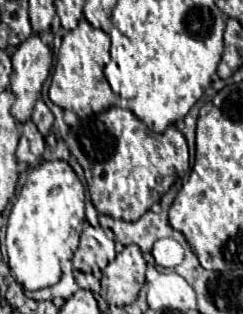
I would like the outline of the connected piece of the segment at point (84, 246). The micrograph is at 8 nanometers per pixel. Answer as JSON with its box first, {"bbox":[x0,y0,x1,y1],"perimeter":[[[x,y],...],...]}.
{"bbox":[72,222,116,272],"perimeter":[[[85,222],[83,231],[80,236],[80,241],[76,252],[72,258],[73,267],[81,272],[85,272],[86,264],[93,267],[93,265],[99,266],[99,269],[103,270],[105,266],[116,257],[115,241],[112,231],[103,229],[101,226],[92,226],[88,222]]]}

